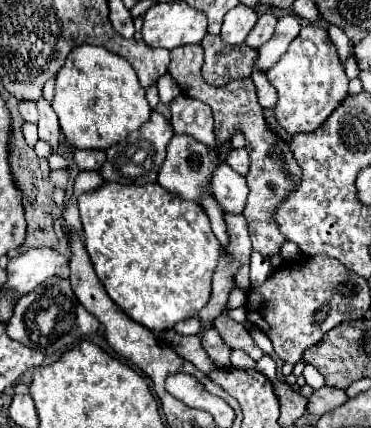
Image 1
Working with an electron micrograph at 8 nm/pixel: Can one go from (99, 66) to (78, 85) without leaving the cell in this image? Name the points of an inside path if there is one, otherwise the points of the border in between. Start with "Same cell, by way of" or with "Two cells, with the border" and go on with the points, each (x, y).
Same cell, by way of (92, 82)

